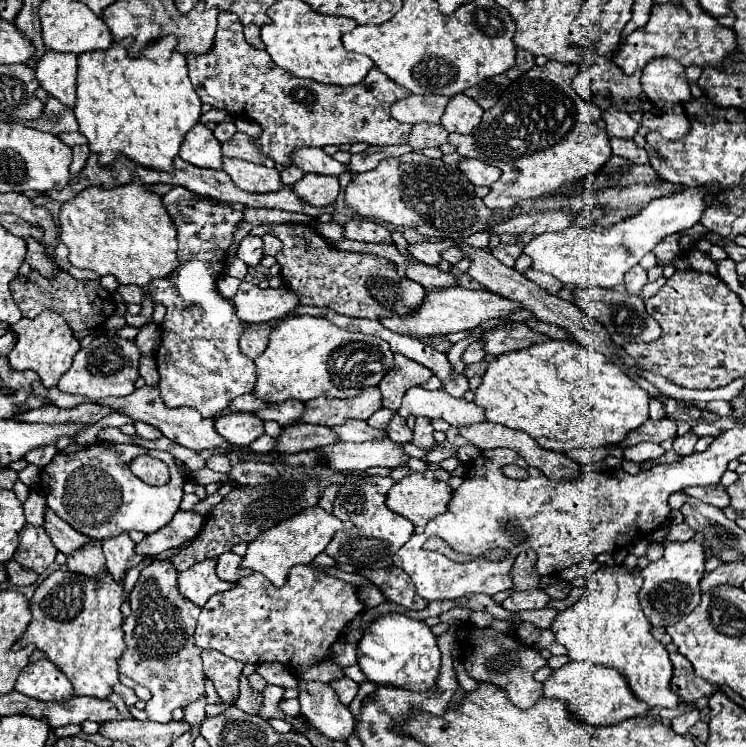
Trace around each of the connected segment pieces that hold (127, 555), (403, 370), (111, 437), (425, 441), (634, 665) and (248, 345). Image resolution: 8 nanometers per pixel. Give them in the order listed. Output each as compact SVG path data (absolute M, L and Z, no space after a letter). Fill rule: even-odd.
M122 533L118 537L110 537L102 541L104 557L106 557L106 567L108 573L116 579L122 581L126 571L136 567L144 557L134 551L134 541L128 537L128 533Z
M396 353L394 369L388 371L388 377L384 377L384 381L380 381L380 385L378 385L378 389L382 393L382 407L398 411L404 393L412 387L424 385L430 377L432 377L430 369Z
M108 427L108 429L100 431L100 441L104 441L104 443L132 443L132 437L124 435L120 429Z
M416 417L416 425L414 425L414 439L412 443L416 447L424 447L424 449L430 449L434 445L434 429L432 429L432 423L428 417Z
M608 565L592 573L586 581L584 595L568 609L560 611L550 627L558 643L568 649L572 661L592 661L596 665L616 669L626 681L638 701L654 707L676 709L678 695L670 689L674 665L666 647L650 635L650 623L640 609L638 591L642 587L640 573L626 571L622 565Z
M258 325L252 333L240 337L240 351L248 359L256 359L258 355L262 355L266 345L268 345L268 329L264 325Z

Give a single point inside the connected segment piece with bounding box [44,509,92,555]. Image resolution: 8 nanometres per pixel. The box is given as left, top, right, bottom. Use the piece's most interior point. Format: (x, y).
(66, 539)

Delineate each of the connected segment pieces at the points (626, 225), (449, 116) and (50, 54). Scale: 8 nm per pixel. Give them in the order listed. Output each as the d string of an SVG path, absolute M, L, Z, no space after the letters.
M686 189L684 193L656 199L640 213L626 217L612 227L568 227L564 231L538 235L524 245L522 253L532 259L532 269L554 275L564 283L564 287L614 287L622 283L624 273L632 269L664 237L682 233L700 221L706 193L716 193L716 189Z
M464 93L454 95L450 99L450 103L446 105L446 111L442 115L440 125L448 131L448 133L460 133L460 135L470 135L474 127L478 127L480 119L482 119L482 109L476 105L476 101L472 101L470 97L466 97Z
M46 51L40 61L36 61L36 79L52 97L62 105L76 105L76 67L78 57L74 53Z

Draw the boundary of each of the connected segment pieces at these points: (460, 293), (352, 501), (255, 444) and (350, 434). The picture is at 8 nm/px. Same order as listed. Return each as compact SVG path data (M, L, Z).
M444 287L444 289L428 289L424 301L420 303L418 309L414 309L408 315L400 317L382 317L380 323L400 335L408 337L436 337L436 335L450 335L456 331L466 331L466 329L476 329L488 319L496 317L506 317L508 313L520 309L516 301L504 299L492 291L472 291L472 289L462 289L462 287Z
M370 477L364 485L356 485L356 489L344 489L334 501L334 515L342 519L350 519L354 527L350 531L340 531L328 545L324 553L328 553L338 563L350 563L354 567L364 569L382 569L392 565L392 555L408 543L414 533L414 525L402 515L392 513L386 507L386 493L394 485L390 477Z
M266 433L254 440L249 448L255 453L268 453L274 450L276 439L270 437Z
M348 419L342 425L330 427L330 431L340 439L340 441L368 441L368 439L380 439L386 437L384 431L372 429L366 421L362 419Z

